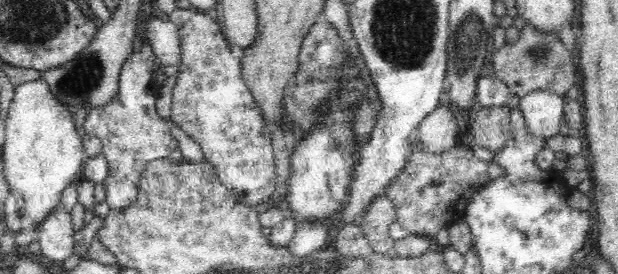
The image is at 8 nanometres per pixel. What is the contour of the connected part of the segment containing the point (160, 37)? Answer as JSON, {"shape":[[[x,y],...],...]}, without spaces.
{"shape":[[[152,17],[148,22],[140,21],[140,28],[147,34],[147,40],[151,42],[155,56],[159,58],[163,66],[180,65],[181,47],[179,29],[169,20]]]}

